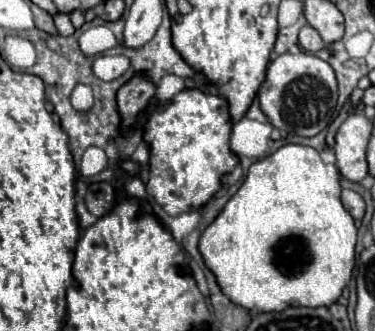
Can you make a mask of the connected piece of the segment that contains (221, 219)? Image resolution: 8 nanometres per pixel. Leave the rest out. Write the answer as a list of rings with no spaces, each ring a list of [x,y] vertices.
[[[285,144],[277,152],[273,152],[267,158],[261,158],[251,164],[247,178],[243,186],[237,190],[237,194],[225,204],[223,212],[209,224],[199,240],[199,252],[203,254],[203,260],[207,268],[217,276],[217,282],[223,290],[223,294],[233,302],[239,304],[247,310],[259,310],[259,312],[279,312],[285,310],[287,306],[309,306],[309,308],[319,308],[319,306],[329,306],[337,302],[341,296],[343,288],[347,286],[353,266],[355,266],[355,244],[357,244],[357,228],[351,218],[351,214],[343,208],[341,204],[341,184],[339,184],[339,170],[333,164],[325,164],[319,156],[319,152],[311,146],[301,146],[301,144]]]

